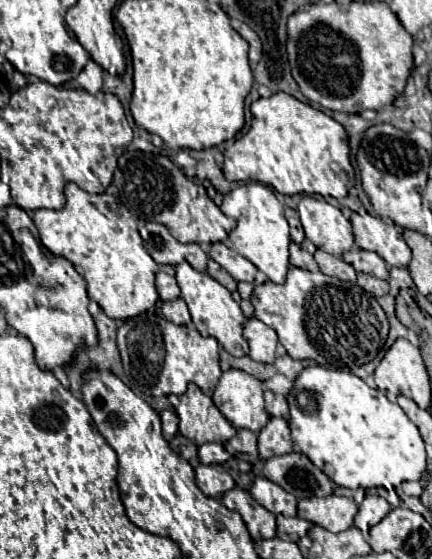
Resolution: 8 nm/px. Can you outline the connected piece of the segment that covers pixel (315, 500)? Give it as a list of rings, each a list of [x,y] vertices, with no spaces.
[[[309,497],[299,501],[299,517],[315,525],[325,527],[331,533],[347,531],[353,525],[357,513],[357,503],[347,497]]]

